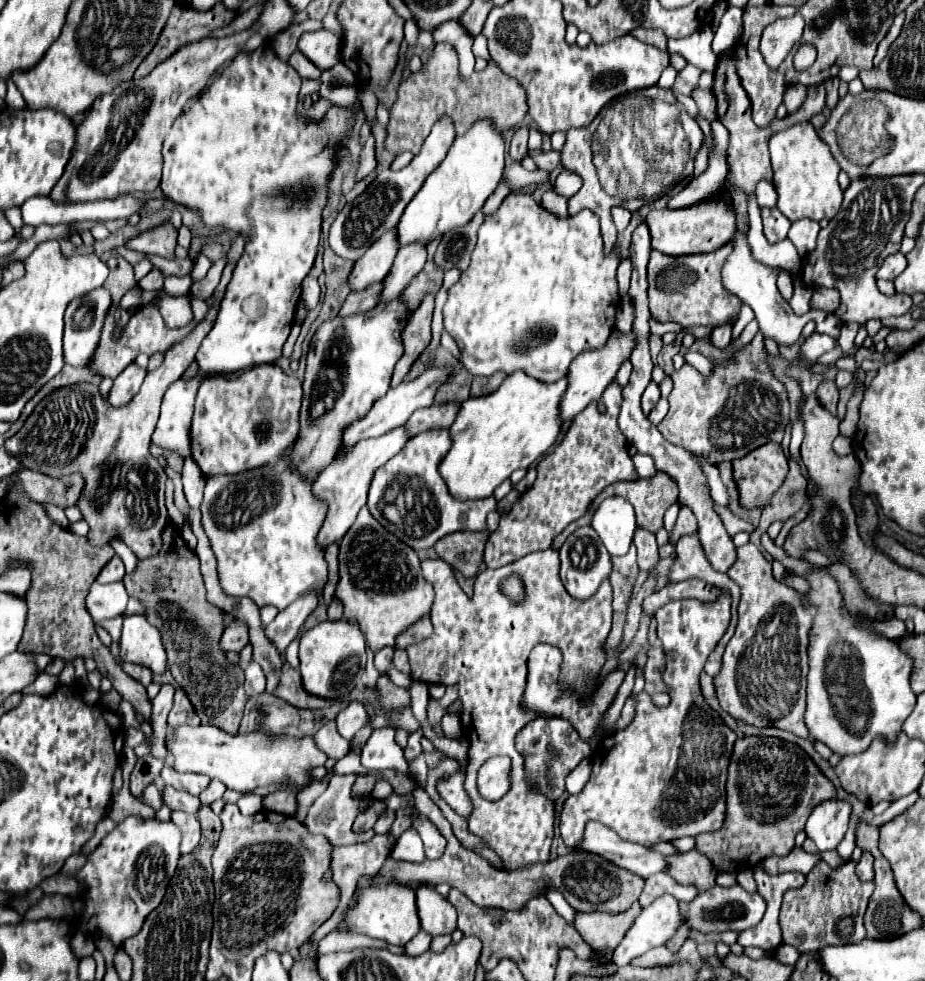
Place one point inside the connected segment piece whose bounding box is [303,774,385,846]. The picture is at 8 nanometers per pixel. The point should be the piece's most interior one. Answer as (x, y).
(332, 814)

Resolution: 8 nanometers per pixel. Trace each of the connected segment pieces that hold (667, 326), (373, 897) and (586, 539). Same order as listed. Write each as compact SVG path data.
M653 317L649 320L650 324L650 332L652 334L658 335L659 337L662 337L667 332L683 332L684 328L677 324L676 322L658 322Z
M397 882L385 884L381 888L367 886L361 888L359 904L355 910L349 912L349 924L357 934L367 934L377 940L385 940L387 944L405 946L417 932L419 932L419 916L417 916L417 904L415 904L415 890L405 888Z
M589 530L589 534L585 532L585 536L581 536L581 538L573 538L573 544L563 544L561 546L561 580L563 580L563 584L565 584L565 588L567 588L567 592L573 596L573 598L577 598L577 600L587 600L587 598L591 598L595 592L597 592L597 588L599 588L599 584L611 574L611 556L607 554L607 548L601 544L601 540L597 538L597 552L595 552L595 562L593 564L589 564L587 568L577 568L575 564L573 564L573 560L571 560L571 556L573 554L581 554L579 558L589 558L587 556L587 546L589 546L589 542L593 542L593 538L591 538L591 532L593 530Z

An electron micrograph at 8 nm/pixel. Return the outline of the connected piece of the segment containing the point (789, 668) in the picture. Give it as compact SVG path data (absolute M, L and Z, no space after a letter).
M751 542L737 548L737 560L729 568L727 576L739 584L741 600L737 606L739 622L735 628L733 638L727 642L723 652L723 668L717 676L713 676L715 694L725 712L729 712L735 720L741 720L749 726L757 728L781 728L799 738L807 738L807 726L803 722L805 714L805 684L807 684L807 638L811 632L811 620L815 616L815 608L803 608L803 596L785 584L779 584L773 578L771 562L763 558L759 548Z

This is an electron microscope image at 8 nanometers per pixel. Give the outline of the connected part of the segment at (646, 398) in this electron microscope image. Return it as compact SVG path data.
M651 382L649 386L647 386L647 390L643 392L643 398L641 398L641 408L643 408L643 412L645 414L649 414L651 410L653 410L653 406L657 404L657 400L659 400L659 386L655 384L655 382Z

